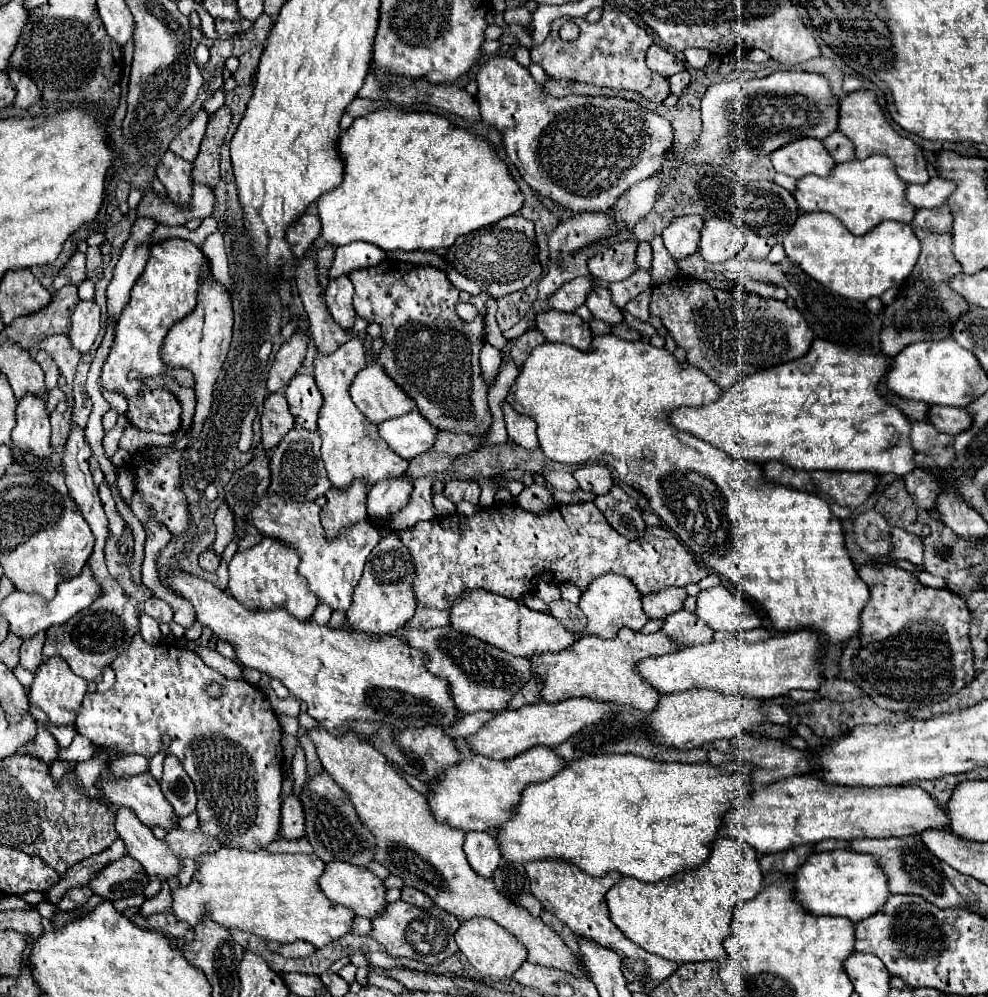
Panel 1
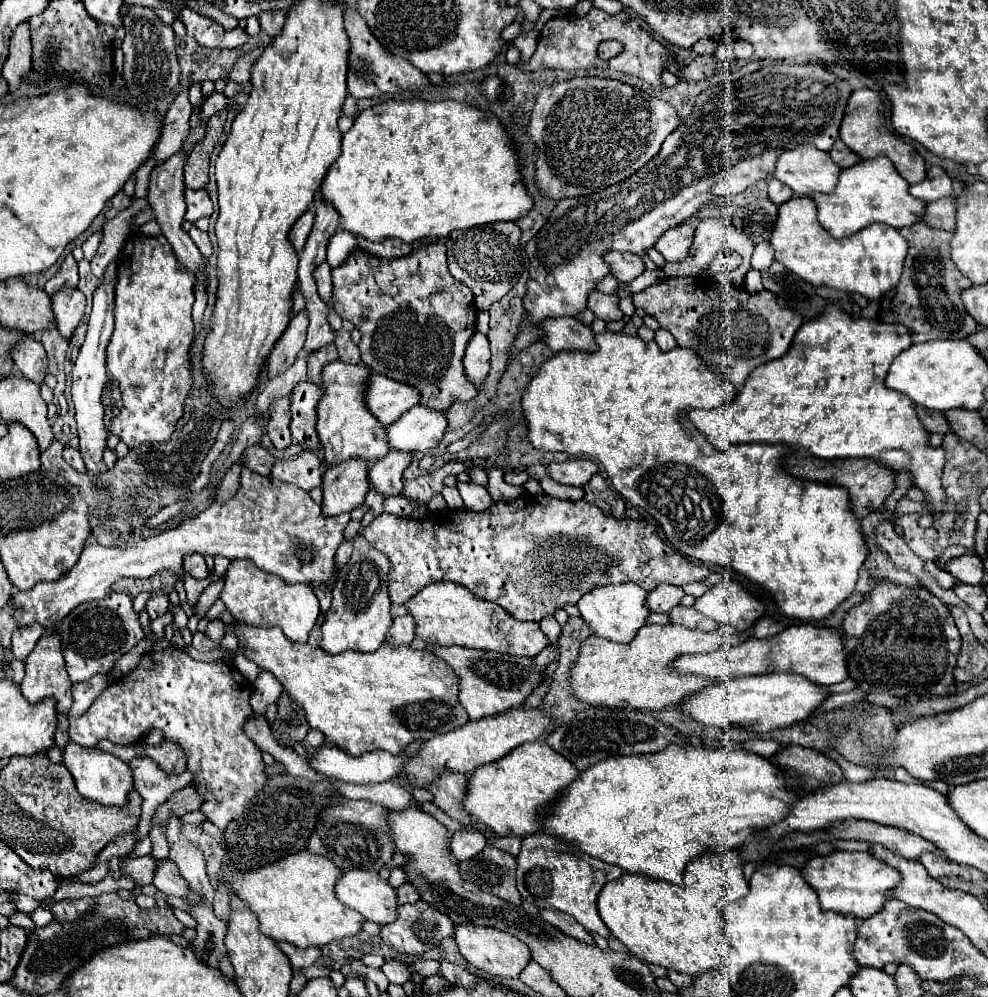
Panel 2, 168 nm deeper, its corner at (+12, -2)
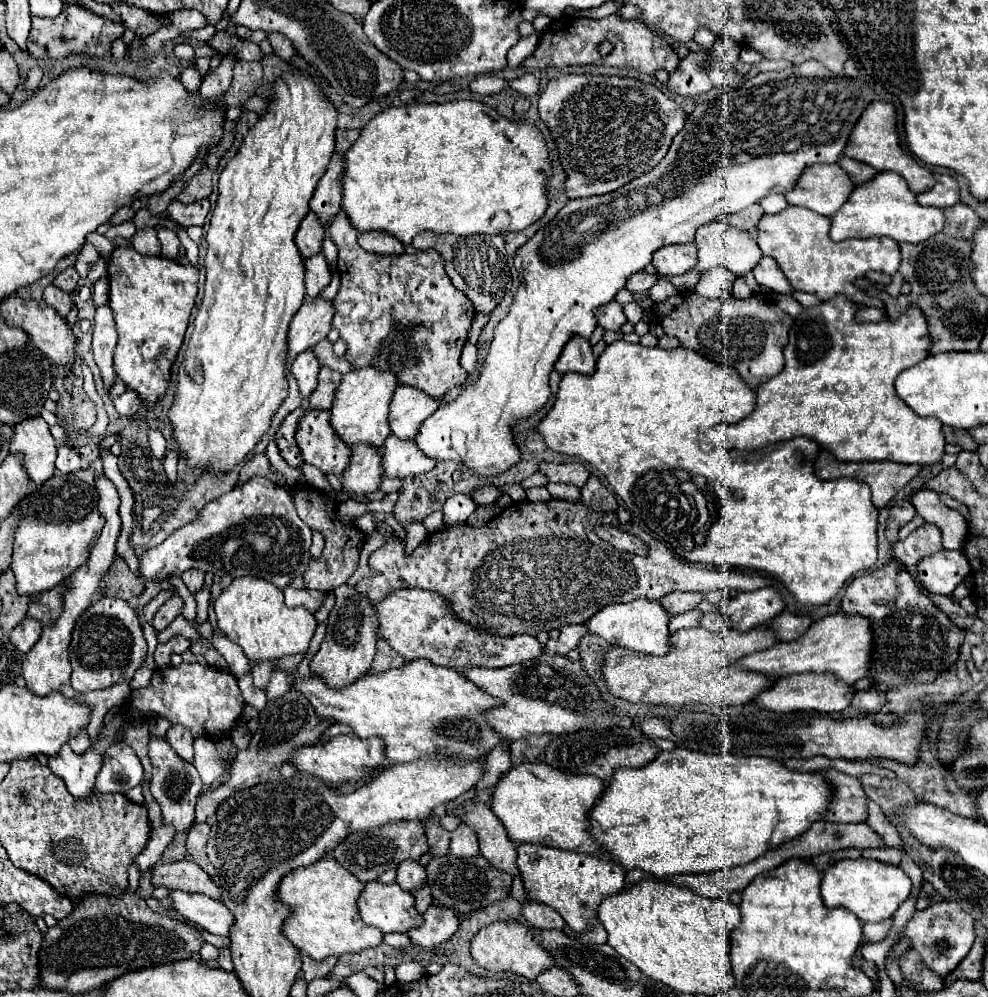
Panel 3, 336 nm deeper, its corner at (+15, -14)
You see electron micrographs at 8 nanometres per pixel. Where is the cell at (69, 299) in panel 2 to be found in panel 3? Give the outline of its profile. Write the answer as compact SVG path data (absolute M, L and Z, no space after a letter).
M48 286L44 290L44 302L48 306L52 306L58 312L58 316L62 316L62 318L66 318L70 314L72 306L74 306L70 294L64 292L64 290L60 290L60 288L56 288L56 286Z

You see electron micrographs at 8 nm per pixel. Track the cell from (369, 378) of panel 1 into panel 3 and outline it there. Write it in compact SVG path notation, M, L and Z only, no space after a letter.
M398 386L390 402L390 432L400 440L412 440L420 424L438 410L440 402L426 396L418 388Z

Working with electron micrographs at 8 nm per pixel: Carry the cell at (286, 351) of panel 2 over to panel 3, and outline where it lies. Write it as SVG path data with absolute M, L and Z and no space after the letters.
M310 298L304 300L302 308L296 312L290 332L288 332L288 362L292 362L300 352L324 340L332 328L334 306L326 300Z

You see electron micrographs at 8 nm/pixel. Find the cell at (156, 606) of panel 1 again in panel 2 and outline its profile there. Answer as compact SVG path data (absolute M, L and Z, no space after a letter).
M153 594L147 602L147 612L151 616L151 620L163 616L169 610L169 596L167 594Z

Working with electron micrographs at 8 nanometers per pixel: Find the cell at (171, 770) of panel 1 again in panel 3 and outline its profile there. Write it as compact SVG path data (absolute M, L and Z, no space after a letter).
M170 726L168 728L168 744L186 762L194 760L192 742L194 742L194 738L192 738L192 734L190 734L188 728L184 728L184 726Z

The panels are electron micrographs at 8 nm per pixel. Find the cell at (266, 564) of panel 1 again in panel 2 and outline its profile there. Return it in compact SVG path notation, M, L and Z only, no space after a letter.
M235 560L235 564L229 564L221 600L237 622L259 628L279 626L291 642L307 642L309 632L319 616L319 602L309 586L287 584L283 578L263 572L245 560Z

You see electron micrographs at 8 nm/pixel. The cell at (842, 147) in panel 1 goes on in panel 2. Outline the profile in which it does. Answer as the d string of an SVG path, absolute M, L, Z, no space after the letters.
M837 140L829 152L829 156L835 160L835 164L839 164L839 168L851 168L853 164L857 164L861 158L849 150L841 140Z

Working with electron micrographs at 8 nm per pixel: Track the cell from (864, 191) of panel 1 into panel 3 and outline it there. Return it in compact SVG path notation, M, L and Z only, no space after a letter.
M878 172L872 180L854 186L846 204L842 204L842 208L830 220L830 238L834 242L842 242L848 238L888 236L900 244L920 244L922 240L928 240L930 236L938 234L944 226L942 210L920 206L916 202L916 194L896 172Z

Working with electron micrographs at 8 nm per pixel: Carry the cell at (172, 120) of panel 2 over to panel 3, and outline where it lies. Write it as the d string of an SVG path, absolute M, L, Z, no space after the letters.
M190 66L190 68L186 68L186 70L180 74L180 82L184 84L184 88L186 88L190 94L194 94L194 92L198 92L198 86L202 84L202 78L200 78L198 70L196 70L194 66Z

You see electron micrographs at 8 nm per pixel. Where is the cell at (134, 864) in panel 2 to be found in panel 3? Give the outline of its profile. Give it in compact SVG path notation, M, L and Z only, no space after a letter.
M178 860L178 862L158 862L152 868L152 886L160 888L180 888L186 892L200 892L206 894L214 900L220 898L220 890L218 886L210 880L210 876L194 862L190 860Z

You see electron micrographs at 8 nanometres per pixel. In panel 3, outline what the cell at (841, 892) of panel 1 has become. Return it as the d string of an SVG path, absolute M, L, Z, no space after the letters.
M856 858L856 860L838 860L834 866L826 868L820 884L822 900L826 908L846 908L858 916L862 924L868 922L882 922L892 918L896 908L908 898L912 890L910 878L898 868L890 864L882 864L870 858Z

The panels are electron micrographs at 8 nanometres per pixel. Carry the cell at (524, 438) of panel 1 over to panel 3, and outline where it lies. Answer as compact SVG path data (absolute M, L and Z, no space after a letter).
M466 344L464 350L462 350L460 364L462 364L462 368L468 374L472 374L476 370L476 360L478 360L478 348L476 348L476 344Z

